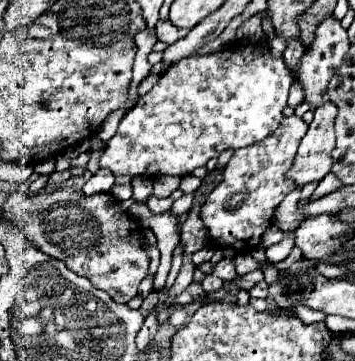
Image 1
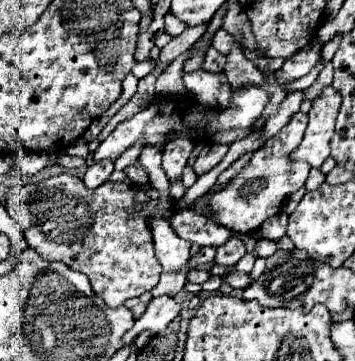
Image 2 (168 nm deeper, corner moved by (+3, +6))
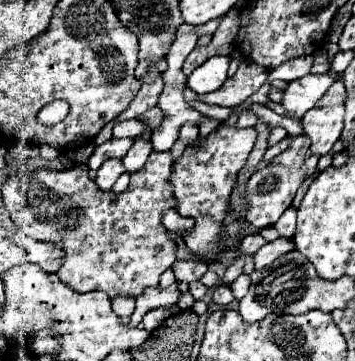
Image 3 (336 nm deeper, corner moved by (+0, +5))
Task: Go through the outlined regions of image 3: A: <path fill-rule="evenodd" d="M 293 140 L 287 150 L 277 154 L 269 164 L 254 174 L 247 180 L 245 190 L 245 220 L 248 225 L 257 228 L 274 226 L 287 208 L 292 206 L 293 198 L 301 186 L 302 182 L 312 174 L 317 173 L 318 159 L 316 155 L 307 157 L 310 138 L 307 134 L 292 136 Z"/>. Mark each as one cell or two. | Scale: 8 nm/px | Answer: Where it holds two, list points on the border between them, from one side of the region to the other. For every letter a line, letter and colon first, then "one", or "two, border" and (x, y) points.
A: one

